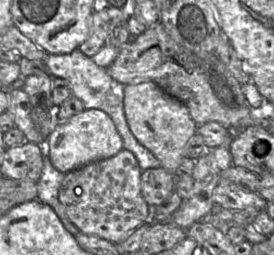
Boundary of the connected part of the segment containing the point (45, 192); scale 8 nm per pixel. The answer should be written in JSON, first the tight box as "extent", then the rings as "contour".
{"extent":[37,149,80,236],"contour":[[[44,149],[42,174],[37,182],[37,200],[51,206],[66,230],[75,236],[80,230],[70,221],[59,201],[59,188],[64,176],[65,173],[58,171],[52,165]]]}

